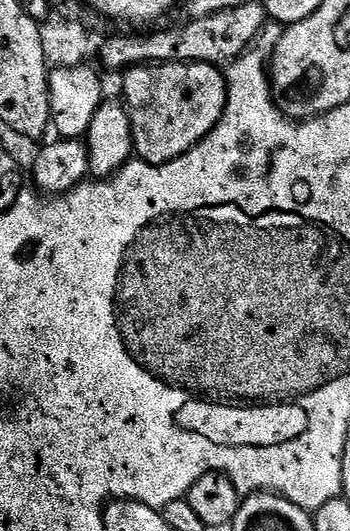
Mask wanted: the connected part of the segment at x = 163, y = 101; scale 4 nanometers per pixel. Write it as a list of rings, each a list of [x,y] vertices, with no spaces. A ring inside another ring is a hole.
[[[146,63],[130,66],[122,77],[122,96],[132,125],[134,154],[149,165],[165,165],[189,153],[218,125],[228,101],[228,85],[218,66]]]

